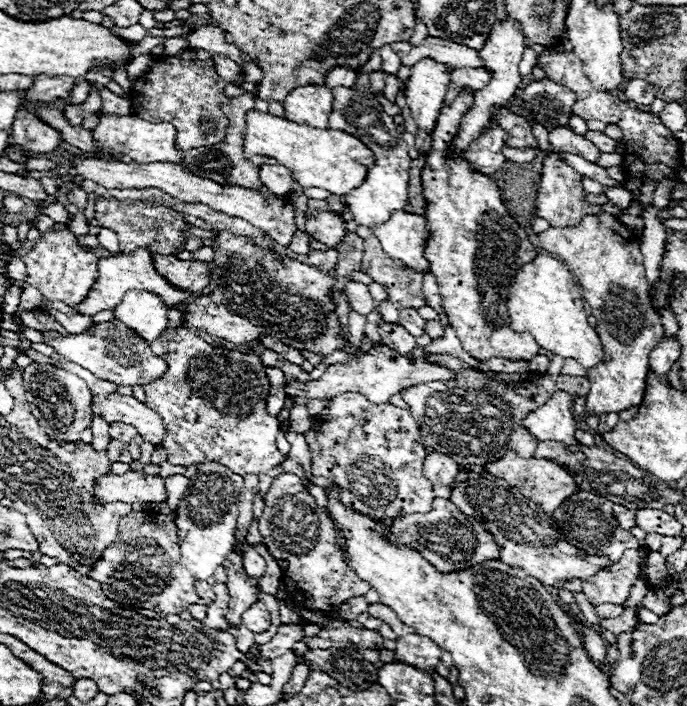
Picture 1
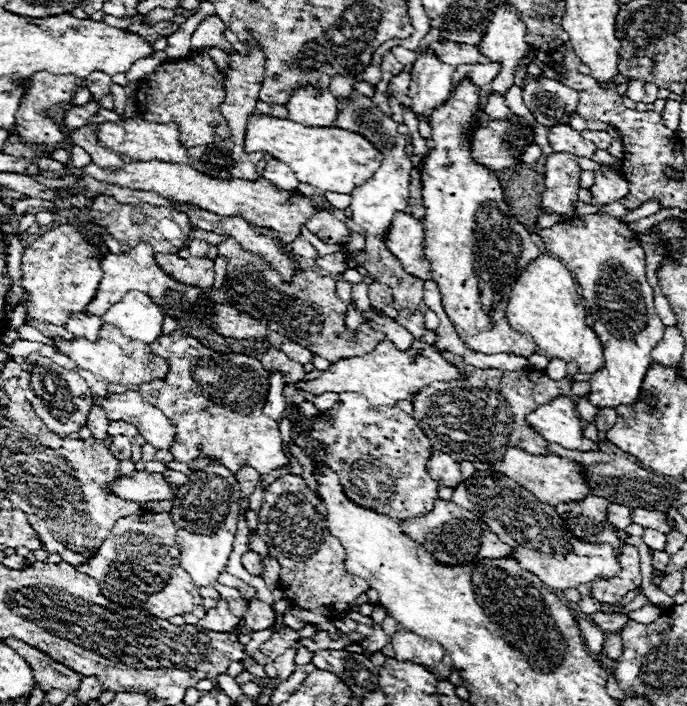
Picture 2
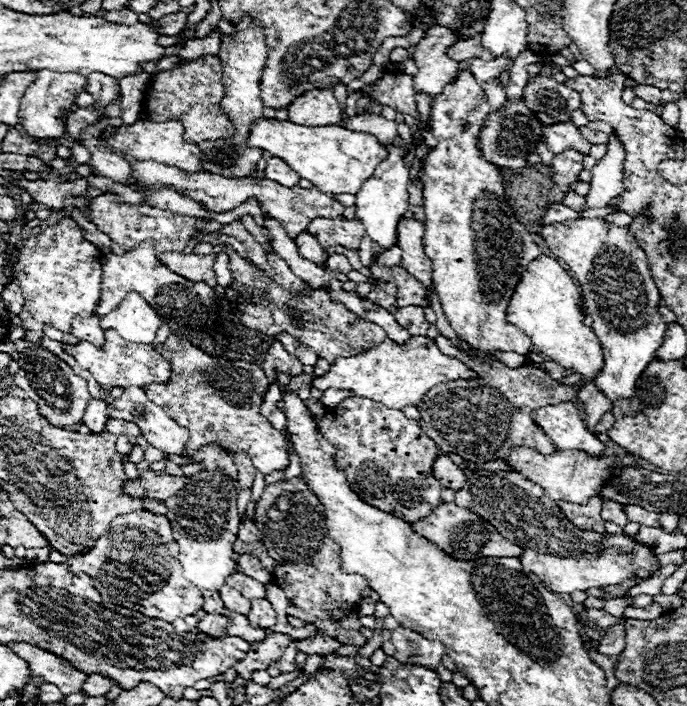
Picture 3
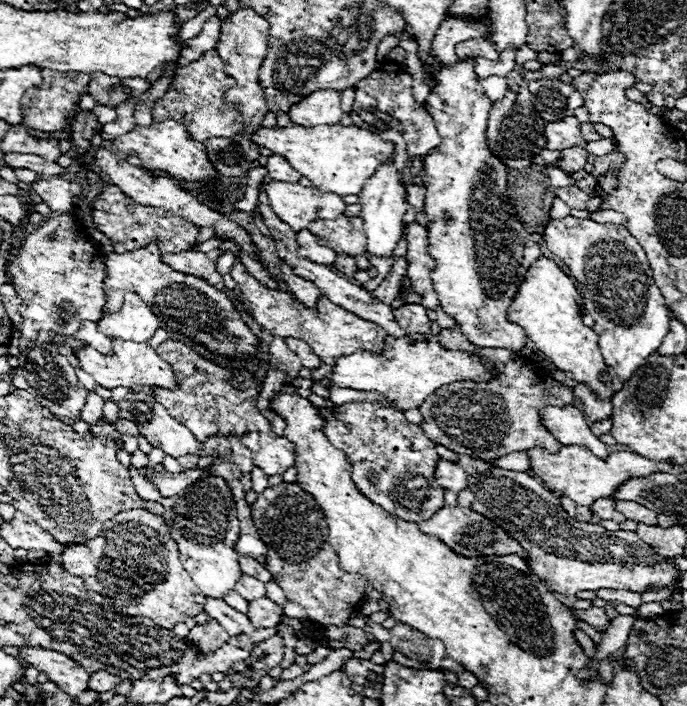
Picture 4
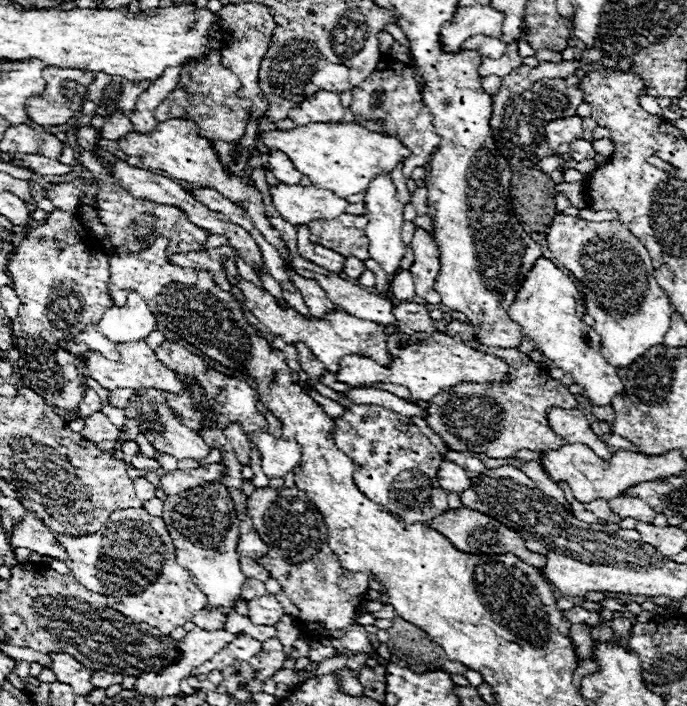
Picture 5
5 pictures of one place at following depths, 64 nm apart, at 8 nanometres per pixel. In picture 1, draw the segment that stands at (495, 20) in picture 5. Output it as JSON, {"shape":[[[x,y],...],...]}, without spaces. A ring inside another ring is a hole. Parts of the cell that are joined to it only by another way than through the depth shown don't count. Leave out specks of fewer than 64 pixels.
{"shape":[[[420,60],[411,68],[406,101],[420,130],[432,130],[450,84],[450,74],[436,60]]]}

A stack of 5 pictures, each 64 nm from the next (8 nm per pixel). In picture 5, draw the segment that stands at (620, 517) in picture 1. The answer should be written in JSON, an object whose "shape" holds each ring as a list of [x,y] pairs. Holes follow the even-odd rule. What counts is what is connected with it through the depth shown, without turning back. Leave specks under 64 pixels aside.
{"shape":[[[592,500],[590,504],[584,504],[584,506],[586,506],[586,510],[590,510],[592,514],[596,514],[596,518],[600,518],[600,520],[616,522],[616,524],[622,520],[618,514],[612,512],[612,508],[610,508],[610,504],[608,504],[606,500]]]}

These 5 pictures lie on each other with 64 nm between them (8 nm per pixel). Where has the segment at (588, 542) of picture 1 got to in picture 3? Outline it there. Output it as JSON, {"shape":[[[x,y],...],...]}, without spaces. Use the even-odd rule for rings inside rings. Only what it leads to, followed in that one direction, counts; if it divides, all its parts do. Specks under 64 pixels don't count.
{"shape":[[[594,496],[592,500],[588,500],[588,504],[580,506],[580,504],[570,504],[570,502],[558,502],[560,510],[566,514],[566,518],[578,526],[580,530],[592,530],[598,534],[604,534],[604,520],[600,516],[602,510],[602,498]]]}

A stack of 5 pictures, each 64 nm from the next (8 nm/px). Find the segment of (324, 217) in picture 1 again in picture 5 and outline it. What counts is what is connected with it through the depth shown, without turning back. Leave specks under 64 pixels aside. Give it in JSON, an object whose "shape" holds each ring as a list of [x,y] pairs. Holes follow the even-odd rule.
{"shape":[[[344,214],[336,220],[312,220],[308,224],[310,236],[316,244],[322,244],[330,250],[340,252],[344,258],[354,256],[358,260],[366,260],[368,256],[368,238],[364,234],[366,228],[364,216]]]}

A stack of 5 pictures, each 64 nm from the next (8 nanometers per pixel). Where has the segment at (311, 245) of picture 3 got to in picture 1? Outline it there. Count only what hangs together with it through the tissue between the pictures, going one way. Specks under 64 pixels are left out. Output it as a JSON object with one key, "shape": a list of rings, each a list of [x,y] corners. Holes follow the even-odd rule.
{"shape":[[[296,230],[294,236],[292,236],[292,240],[290,240],[290,244],[288,244],[288,248],[292,252],[298,252],[298,254],[308,254],[310,252],[310,244],[308,244],[306,234],[300,232],[300,230]]]}

